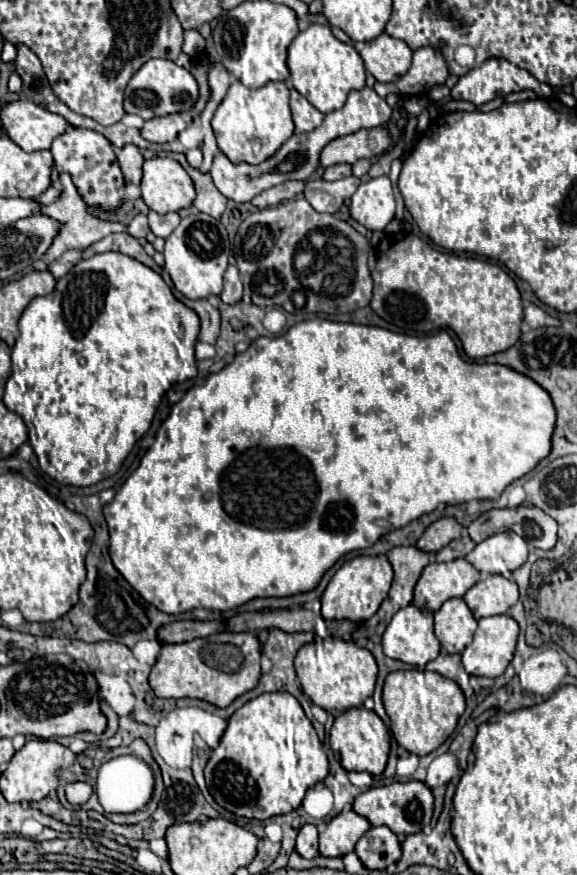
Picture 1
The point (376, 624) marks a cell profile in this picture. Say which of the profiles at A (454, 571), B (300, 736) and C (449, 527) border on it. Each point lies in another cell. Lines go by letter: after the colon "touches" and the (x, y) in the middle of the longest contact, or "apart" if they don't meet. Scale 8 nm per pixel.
A: touches (417, 580)
B: apart
C: touches (423, 550)

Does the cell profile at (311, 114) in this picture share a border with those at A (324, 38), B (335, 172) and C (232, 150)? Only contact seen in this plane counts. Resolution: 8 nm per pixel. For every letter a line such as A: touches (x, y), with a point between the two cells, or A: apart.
A: touches (306, 99)
B: apart
C: touches (290, 109)

